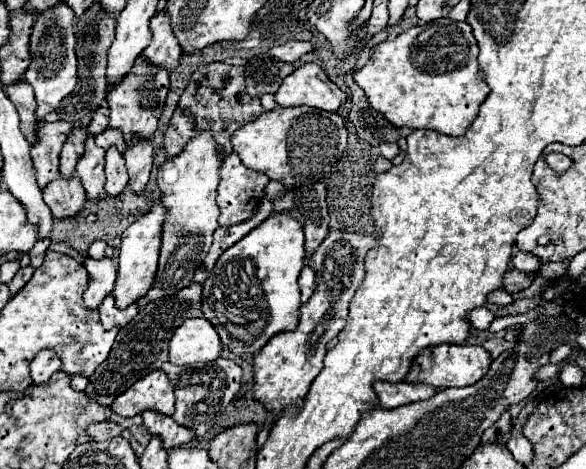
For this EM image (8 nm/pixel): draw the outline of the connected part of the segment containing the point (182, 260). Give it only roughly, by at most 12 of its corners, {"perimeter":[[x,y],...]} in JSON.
{"perimeter":[[206,130],[160,166],[168,208],[138,306],[186,288],[218,228],[222,158]]}

